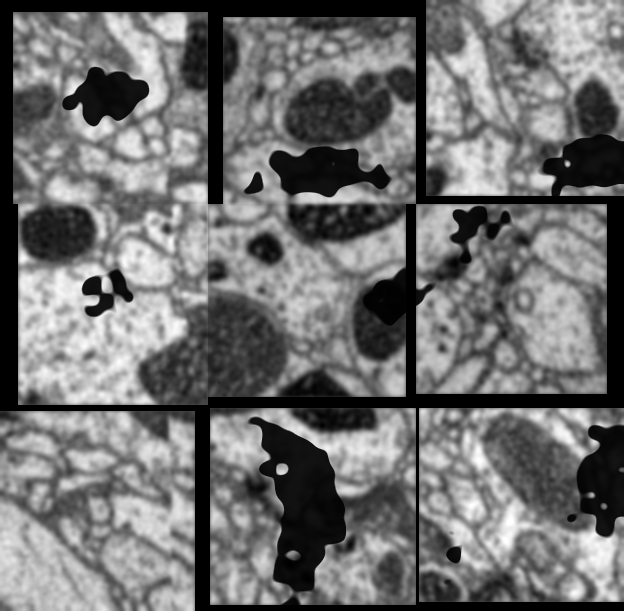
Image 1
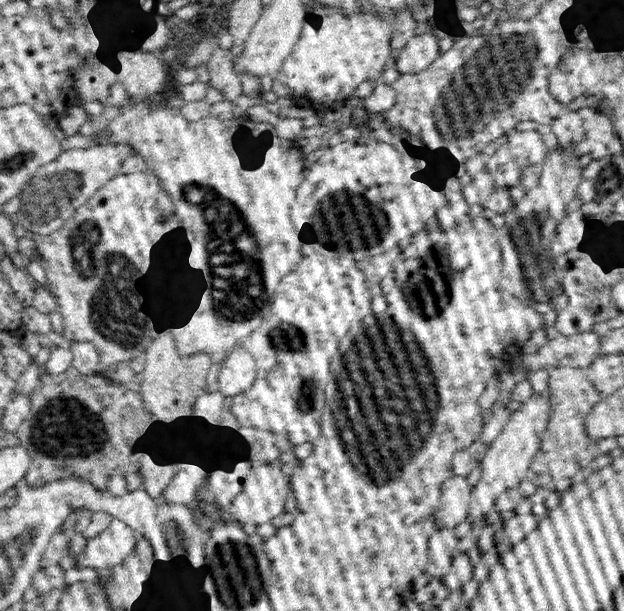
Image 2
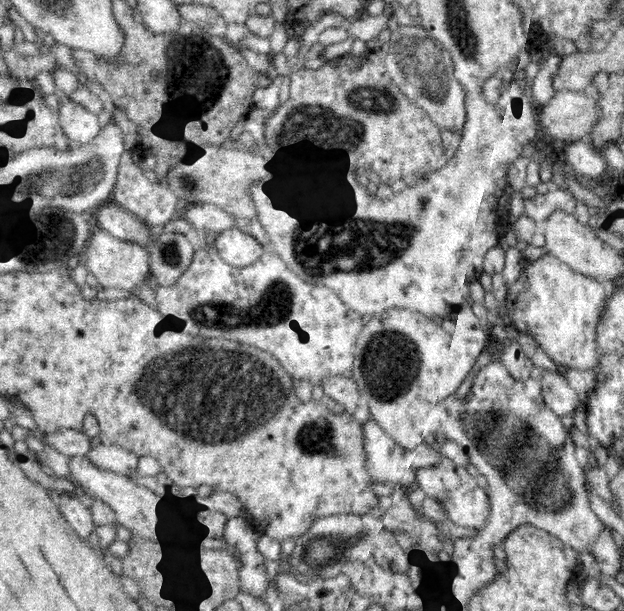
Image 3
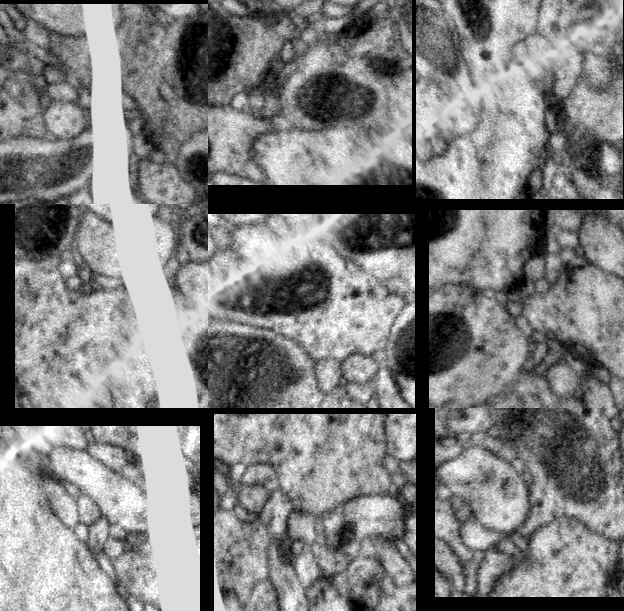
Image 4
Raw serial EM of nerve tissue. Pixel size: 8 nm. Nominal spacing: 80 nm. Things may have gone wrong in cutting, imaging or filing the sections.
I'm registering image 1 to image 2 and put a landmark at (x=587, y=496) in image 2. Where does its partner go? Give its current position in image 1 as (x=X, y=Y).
(x=98, y=591)

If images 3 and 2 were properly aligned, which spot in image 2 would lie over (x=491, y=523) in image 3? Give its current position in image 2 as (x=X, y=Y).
(x=542, y=124)

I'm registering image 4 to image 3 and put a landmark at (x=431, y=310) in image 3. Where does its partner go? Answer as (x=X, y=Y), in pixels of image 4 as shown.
(x=487, y=286)

